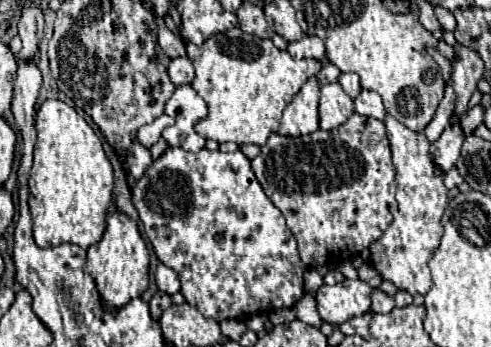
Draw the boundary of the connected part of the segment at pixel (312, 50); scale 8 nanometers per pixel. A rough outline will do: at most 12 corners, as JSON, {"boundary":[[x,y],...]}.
{"boundary":[[304,35],[288,43],[294,59],[326,57],[322,39]]}

